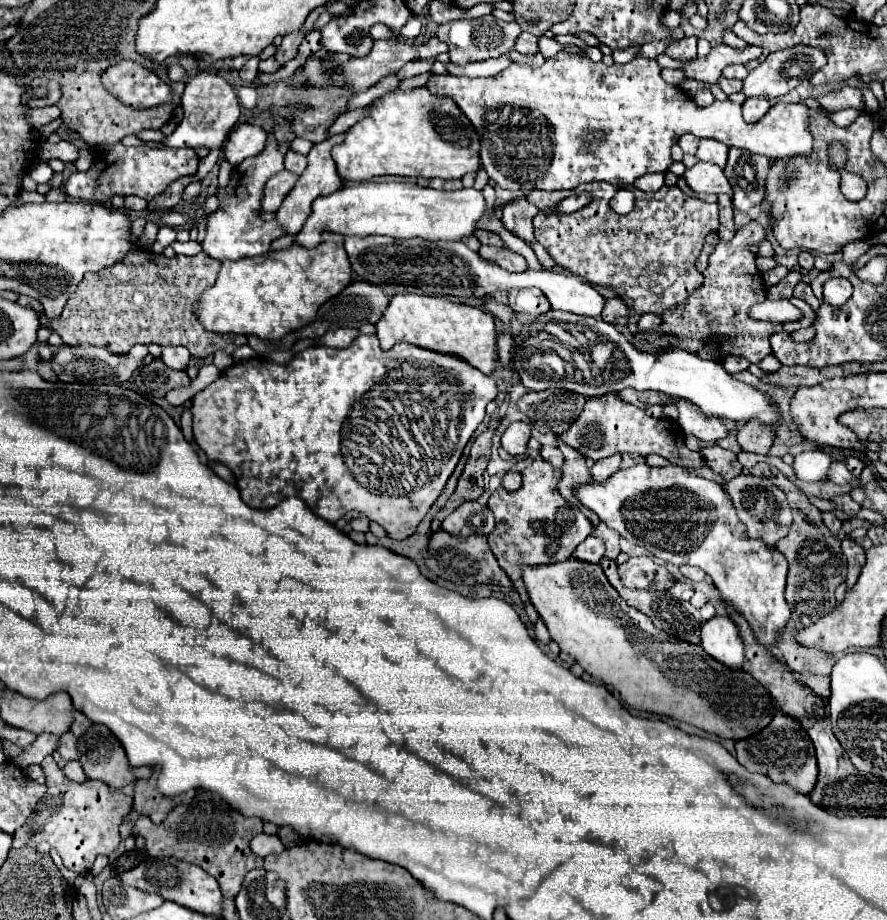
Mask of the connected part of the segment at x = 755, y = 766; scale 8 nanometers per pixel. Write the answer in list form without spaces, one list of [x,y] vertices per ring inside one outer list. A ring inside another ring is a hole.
[[[778,713],[770,721],[770,725],[746,739],[736,741],[736,759],[752,773],[762,773],[770,777],[774,783],[786,783],[794,791],[808,795],[818,777],[818,765],[814,755],[814,745],[808,733],[800,727],[800,723],[792,721],[790,717]]]

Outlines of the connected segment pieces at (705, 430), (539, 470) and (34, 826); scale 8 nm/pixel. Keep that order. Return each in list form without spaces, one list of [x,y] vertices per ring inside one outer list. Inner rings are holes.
[[[672,399],[670,405],[674,405],[678,409],[678,413],[680,413],[678,425],[682,427],[684,433],[692,433],[706,443],[714,443],[714,441],[726,437],[726,427],[722,425],[722,421],[718,417],[704,415],[702,411],[698,411],[698,407],[694,407],[692,403],[686,403],[684,399]]]
[[[534,461],[522,471],[522,487],[514,493],[504,491],[502,487],[490,495],[490,511],[496,517],[496,527],[488,535],[488,545],[492,553],[496,555],[500,567],[508,573],[514,589],[520,593],[526,615],[530,623],[538,621],[538,613],[528,601],[522,577],[520,577],[520,565],[542,565],[542,563],[556,563],[568,559],[576,545],[584,541],[592,533],[592,523],[588,517],[578,509],[572,507],[556,489],[560,475],[558,471],[548,465],[546,461]]]
[[[50,755],[40,767],[46,775],[48,791],[38,801],[38,807],[30,819],[26,819],[24,827],[14,833],[12,847],[34,847],[34,843],[48,841],[60,853],[66,869],[86,875],[98,855],[110,855],[120,845],[118,827],[120,821],[124,821],[124,817],[132,811],[132,797],[122,791],[112,791],[102,781],[70,781]]]

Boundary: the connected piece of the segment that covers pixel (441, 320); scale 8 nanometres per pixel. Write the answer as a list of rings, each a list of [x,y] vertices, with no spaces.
[[[398,293],[390,297],[390,303],[382,313],[382,319],[376,323],[376,335],[384,351],[388,351],[394,343],[404,341],[424,349],[458,355],[466,359],[470,365],[478,367],[480,371],[494,373],[494,357],[496,357],[494,317],[478,307],[454,303],[434,295]]]

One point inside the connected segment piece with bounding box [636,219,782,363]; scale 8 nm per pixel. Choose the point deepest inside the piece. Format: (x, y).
(715, 322)

